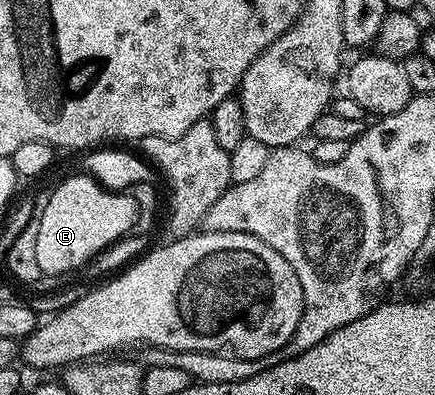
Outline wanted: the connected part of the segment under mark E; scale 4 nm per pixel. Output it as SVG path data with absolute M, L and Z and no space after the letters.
M82 174L83 176L69 176L62 182L58 188L54 187L51 191L51 199L49 199L49 208L45 208L43 218L41 219L41 237L39 237L35 243L37 243L37 256L41 256L40 271L44 275L61 275L65 276L73 272L76 268L81 268L88 262L92 256L97 256L104 250L108 244L116 242L120 236L125 236L130 231L131 233L136 229L138 221L138 208L134 198L129 196L128 191L113 191L110 188L105 188L104 185L98 183L89 174Z

